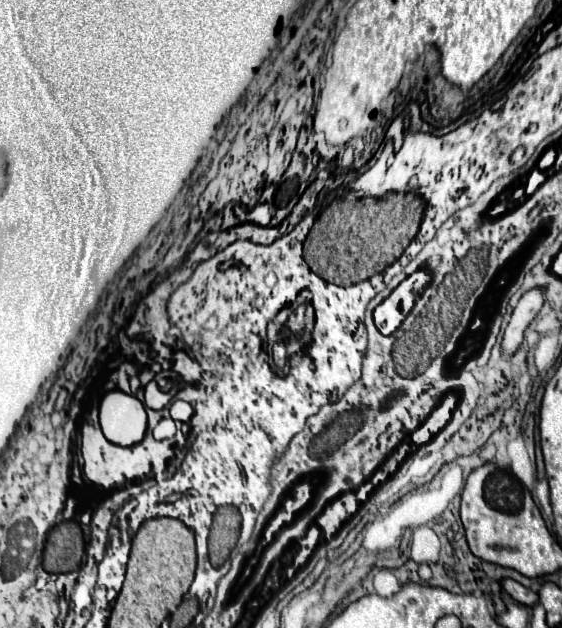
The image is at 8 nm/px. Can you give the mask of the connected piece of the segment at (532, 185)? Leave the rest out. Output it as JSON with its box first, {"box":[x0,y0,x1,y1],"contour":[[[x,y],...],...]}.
{"box":[523,168,545,196],"contour":[[[539,168],[529,170],[529,174],[527,174],[525,182],[523,182],[523,184],[525,184],[525,196],[529,196],[529,192],[527,192],[527,190],[535,190],[543,178],[545,178],[545,176],[543,176],[543,172],[541,172]]]}

